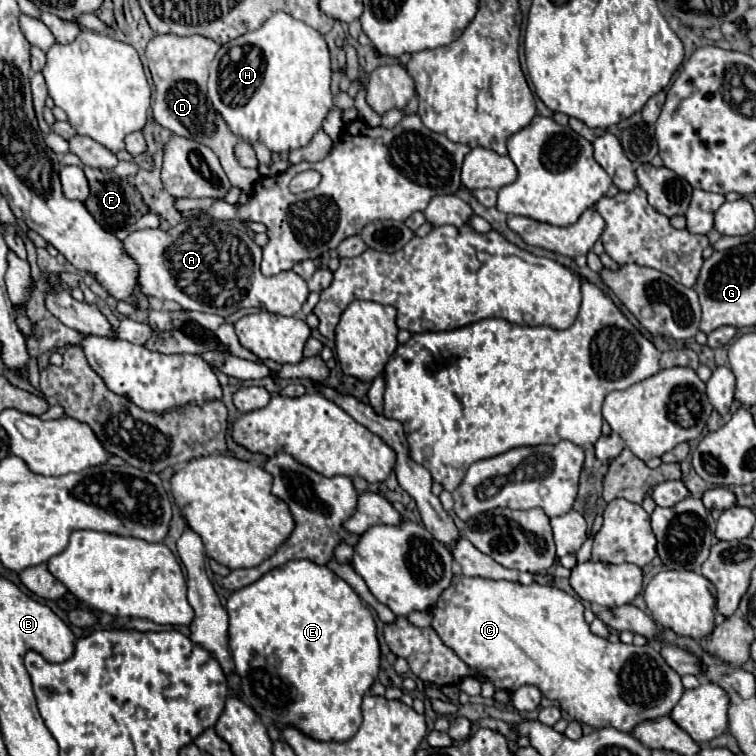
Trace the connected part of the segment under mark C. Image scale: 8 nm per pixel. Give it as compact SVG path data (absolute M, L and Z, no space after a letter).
M455 574L451 586L431 606L431 628L439 634L469 668L483 674L497 690L515 692L521 686L537 686L541 694L559 706L577 722L593 728L613 726L629 732L635 724L661 718L671 712L683 694L681 678L671 670L653 646L633 646L609 642L595 636L583 618L583 604L551 584L519 584L511 580L487 580L481 576Z

